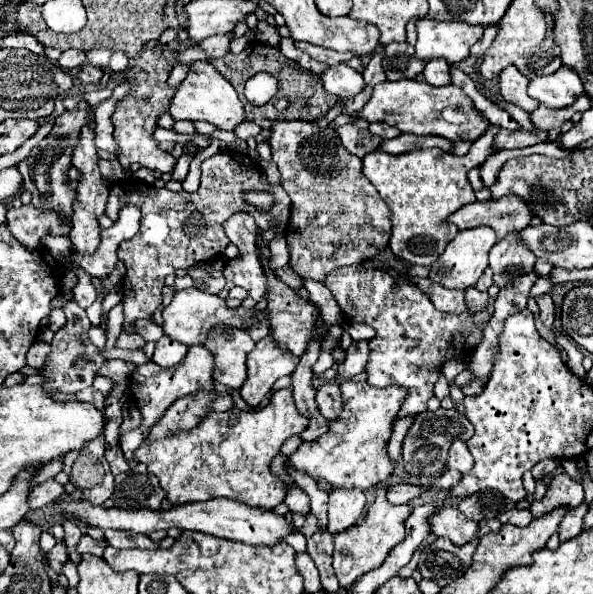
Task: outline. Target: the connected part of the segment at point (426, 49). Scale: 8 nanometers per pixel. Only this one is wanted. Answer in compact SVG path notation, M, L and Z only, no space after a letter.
M417 19L417 57L423 61L445 57L449 65L469 57L471 45L483 35L483 25L465 25L463 21Z

